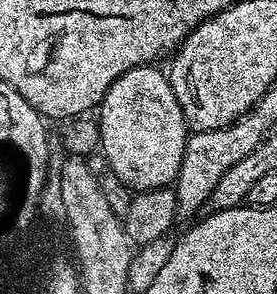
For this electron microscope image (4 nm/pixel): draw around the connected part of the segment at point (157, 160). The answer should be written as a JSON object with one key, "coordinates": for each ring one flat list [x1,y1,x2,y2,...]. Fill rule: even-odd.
{"coordinates":[[150,64,123,72,123,76,107,88,99,107,99,150,105,153,104,165,137,192,164,190,176,183,183,164,185,141,191,133,183,108,179,108,179,100,175,100,168,73,157,68]]}

